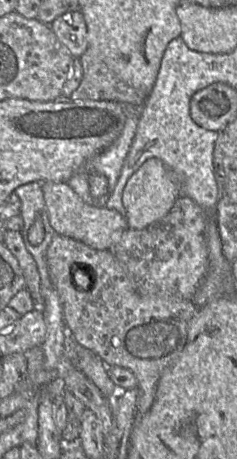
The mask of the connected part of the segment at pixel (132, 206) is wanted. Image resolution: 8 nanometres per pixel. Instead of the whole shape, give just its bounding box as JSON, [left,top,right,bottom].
[122,158,182,229]

